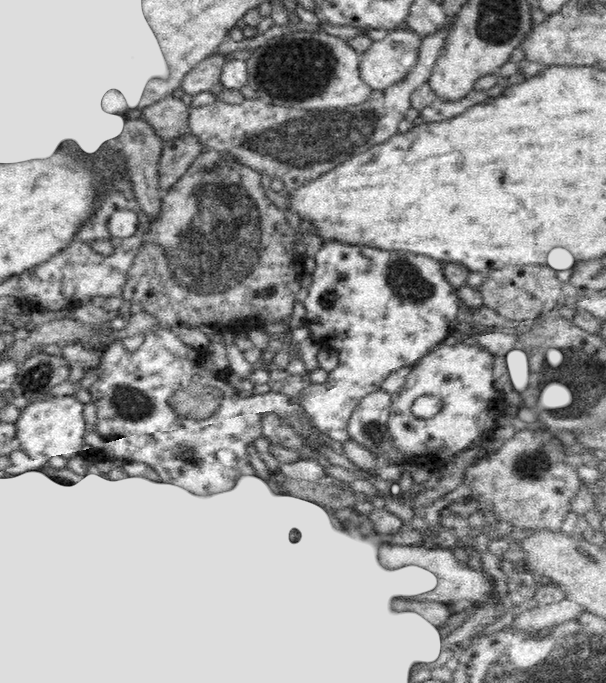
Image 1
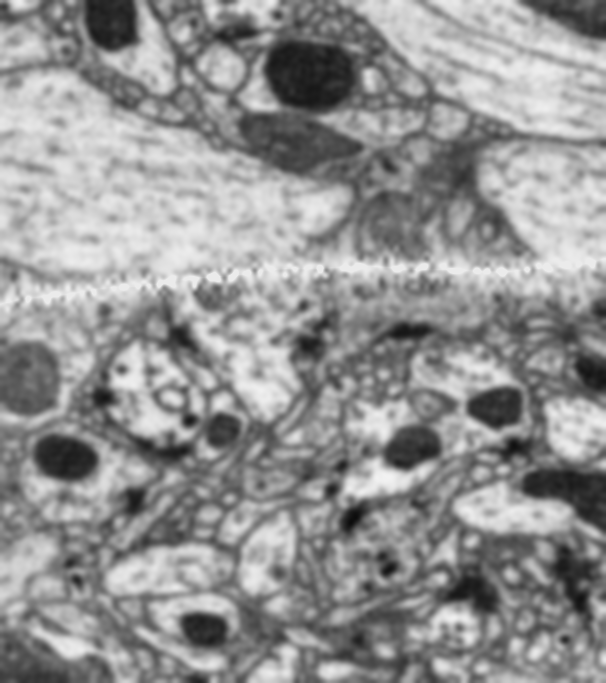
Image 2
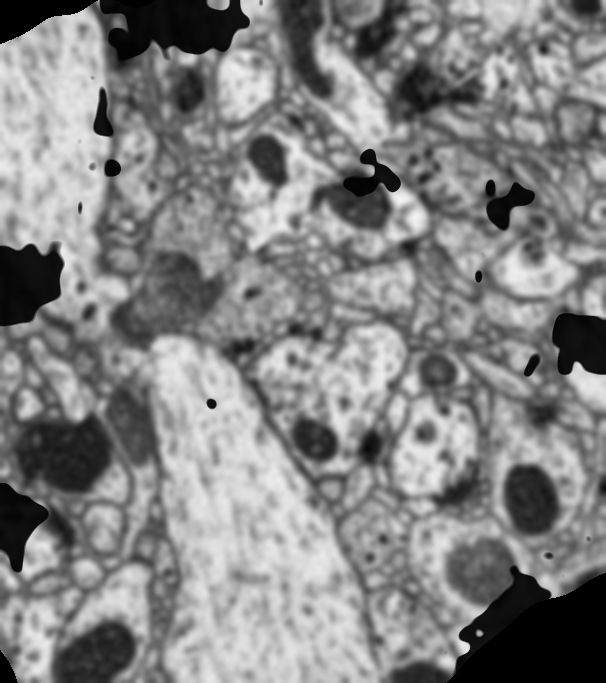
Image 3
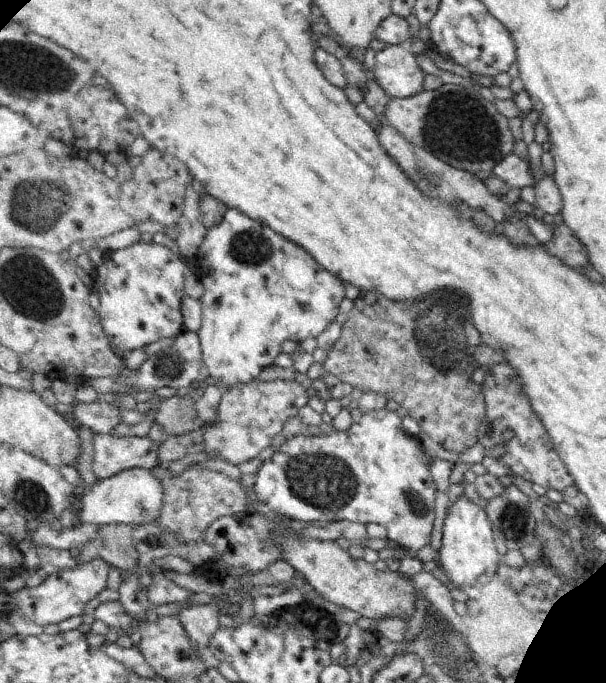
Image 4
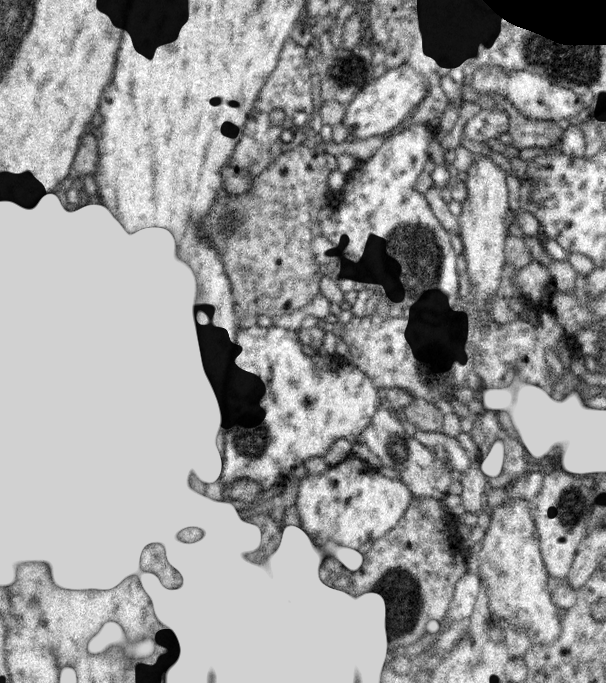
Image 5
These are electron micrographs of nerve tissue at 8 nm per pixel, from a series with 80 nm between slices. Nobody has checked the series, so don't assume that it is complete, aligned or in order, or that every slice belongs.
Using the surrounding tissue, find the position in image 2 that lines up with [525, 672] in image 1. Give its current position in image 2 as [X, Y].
[73, 666]

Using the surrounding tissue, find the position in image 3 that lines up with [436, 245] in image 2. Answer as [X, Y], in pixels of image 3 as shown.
[140, 271]

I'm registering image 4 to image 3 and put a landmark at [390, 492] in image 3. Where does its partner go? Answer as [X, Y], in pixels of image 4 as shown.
[161, 234]

